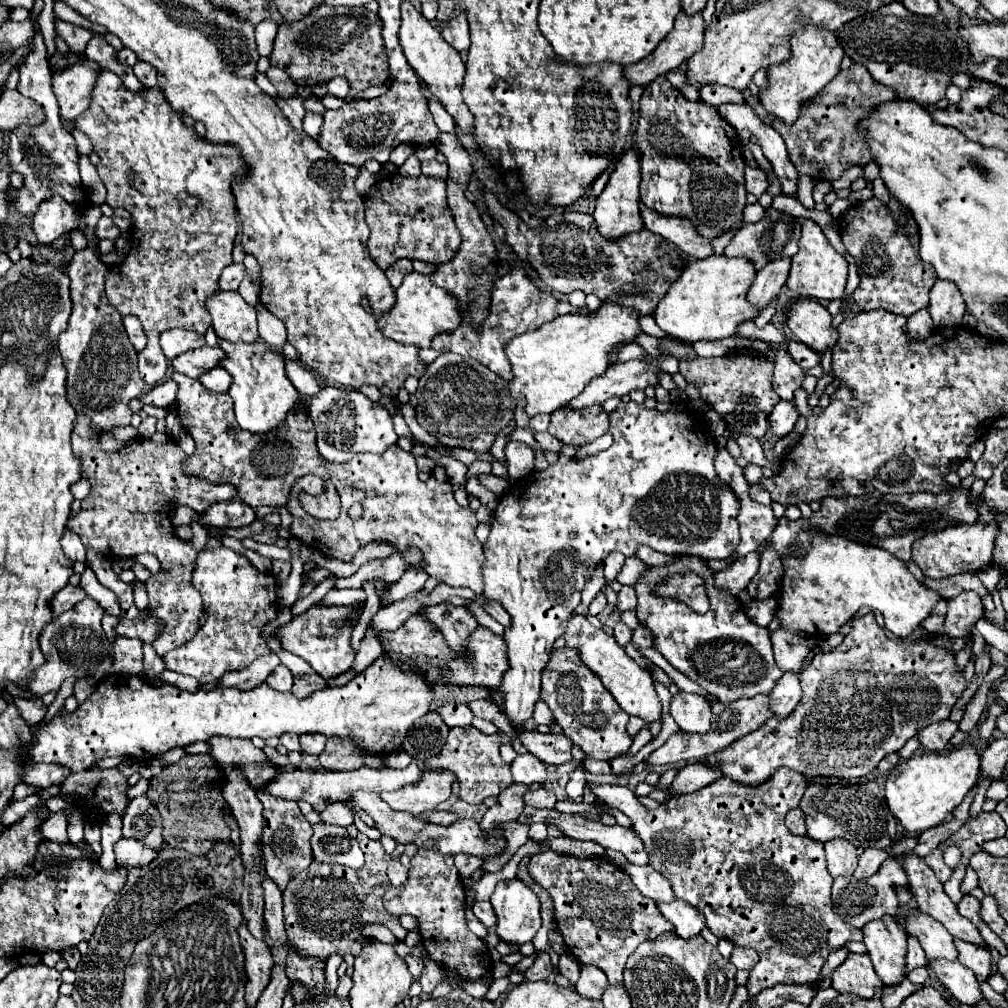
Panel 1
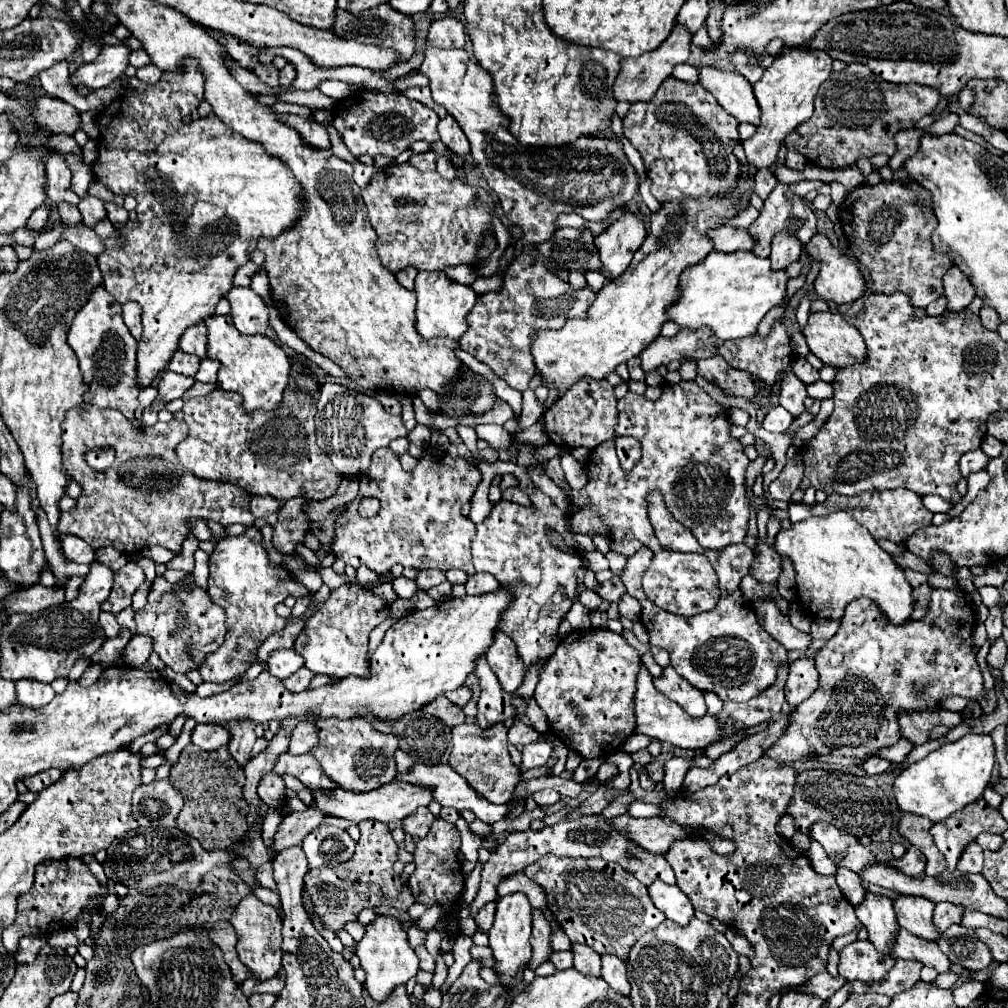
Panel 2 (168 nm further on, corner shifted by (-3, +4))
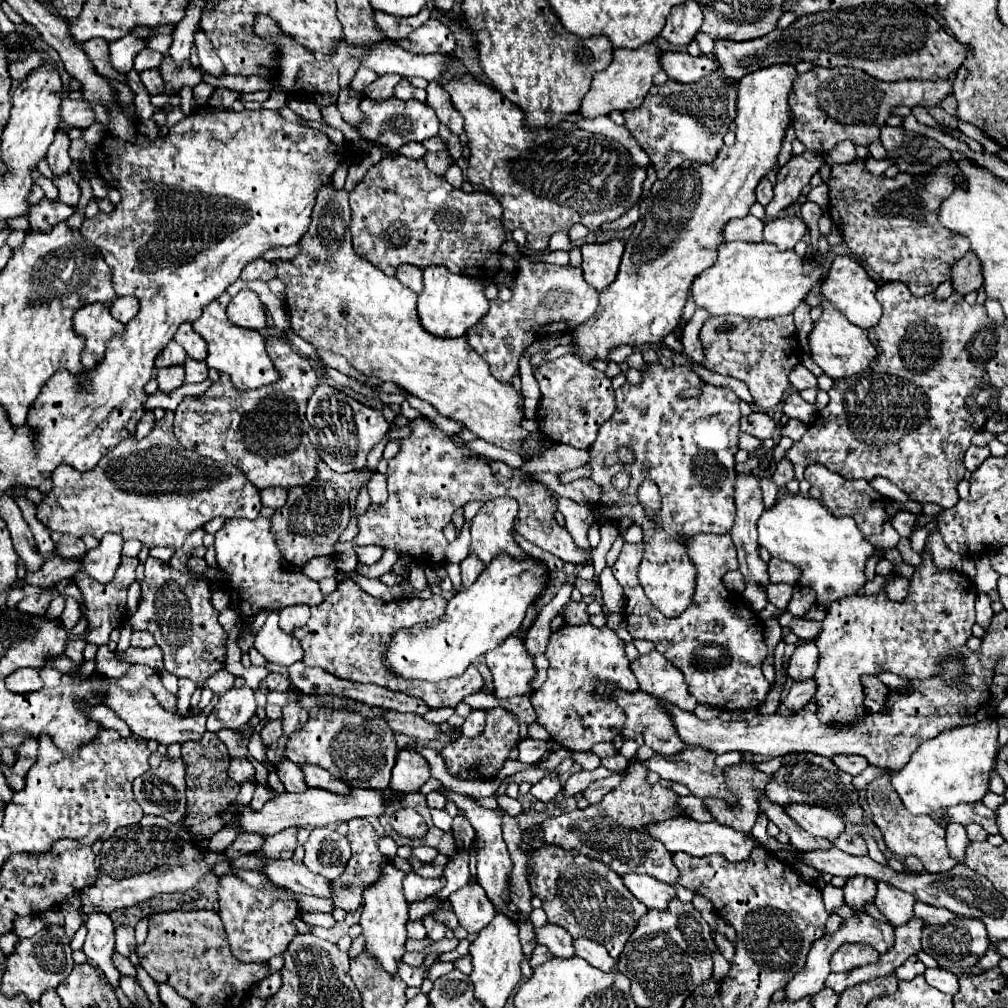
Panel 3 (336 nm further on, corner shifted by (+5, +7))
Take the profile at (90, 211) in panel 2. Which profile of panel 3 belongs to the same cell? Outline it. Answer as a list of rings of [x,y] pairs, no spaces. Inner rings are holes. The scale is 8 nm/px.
[[[71,175],[67,177],[53,177],[57,189],[59,189],[59,199],[61,203],[69,205],[69,207],[77,207],[79,203],[79,197],[81,197],[81,189],[79,185],[71,179]]]

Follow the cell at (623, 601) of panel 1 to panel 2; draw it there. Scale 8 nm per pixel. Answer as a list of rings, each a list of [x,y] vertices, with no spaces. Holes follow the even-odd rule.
[[[613,576],[611,580],[599,584],[597,594],[607,602],[619,602],[619,598],[625,594],[625,588],[623,588],[623,582],[619,580],[619,576]]]

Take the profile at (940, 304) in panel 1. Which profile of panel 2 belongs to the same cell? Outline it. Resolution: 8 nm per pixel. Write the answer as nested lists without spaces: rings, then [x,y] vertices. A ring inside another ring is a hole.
[[[955,266],[947,270],[943,284],[945,284],[945,298],[949,302],[949,306],[947,306],[949,310],[961,312],[975,298],[975,288],[971,288],[967,276],[963,272],[959,272],[959,268],[955,268]]]

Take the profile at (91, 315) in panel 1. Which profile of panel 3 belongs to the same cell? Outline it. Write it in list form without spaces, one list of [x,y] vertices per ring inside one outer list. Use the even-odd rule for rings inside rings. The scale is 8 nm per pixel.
[[[95,301],[95,303],[81,307],[73,315],[73,329],[79,337],[85,339],[85,349],[95,349],[95,351],[85,351],[91,355],[91,359],[87,363],[89,367],[101,359],[111,337],[121,335],[125,329],[125,325],[121,321],[115,321],[111,317],[109,309],[111,309],[111,303]]]

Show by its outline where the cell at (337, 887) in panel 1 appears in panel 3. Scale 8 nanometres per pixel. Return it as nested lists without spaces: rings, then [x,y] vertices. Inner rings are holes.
[[[351,819],[349,823],[349,833],[347,833],[347,839],[351,843],[351,849],[353,849],[353,855],[345,867],[345,871],[331,881],[331,889],[333,889],[333,907],[335,909],[345,909],[345,911],[357,911],[361,905],[363,905],[363,891],[367,887],[371,887],[373,883],[379,881],[381,873],[383,873],[383,867],[387,865],[389,857],[385,857],[379,847],[377,847],[377,841],[379,841],[379,835],[377,831],[373,829],[373,825],[367,821],[367,819]]]

